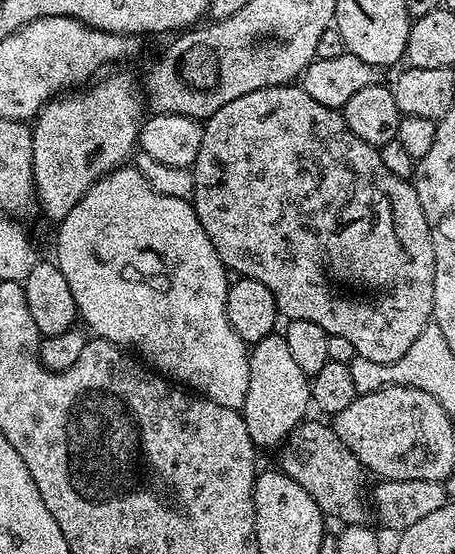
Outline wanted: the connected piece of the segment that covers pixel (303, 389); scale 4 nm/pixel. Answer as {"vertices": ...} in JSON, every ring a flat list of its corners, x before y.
{"vertices":[[272,332,254,343,249,350,249,392,245,392,245,404,241,411,253,444,257,448,275,448,286,442,300,422,308,417,310,406,309,375,301,372,300,366,294,362,282,333]]}

